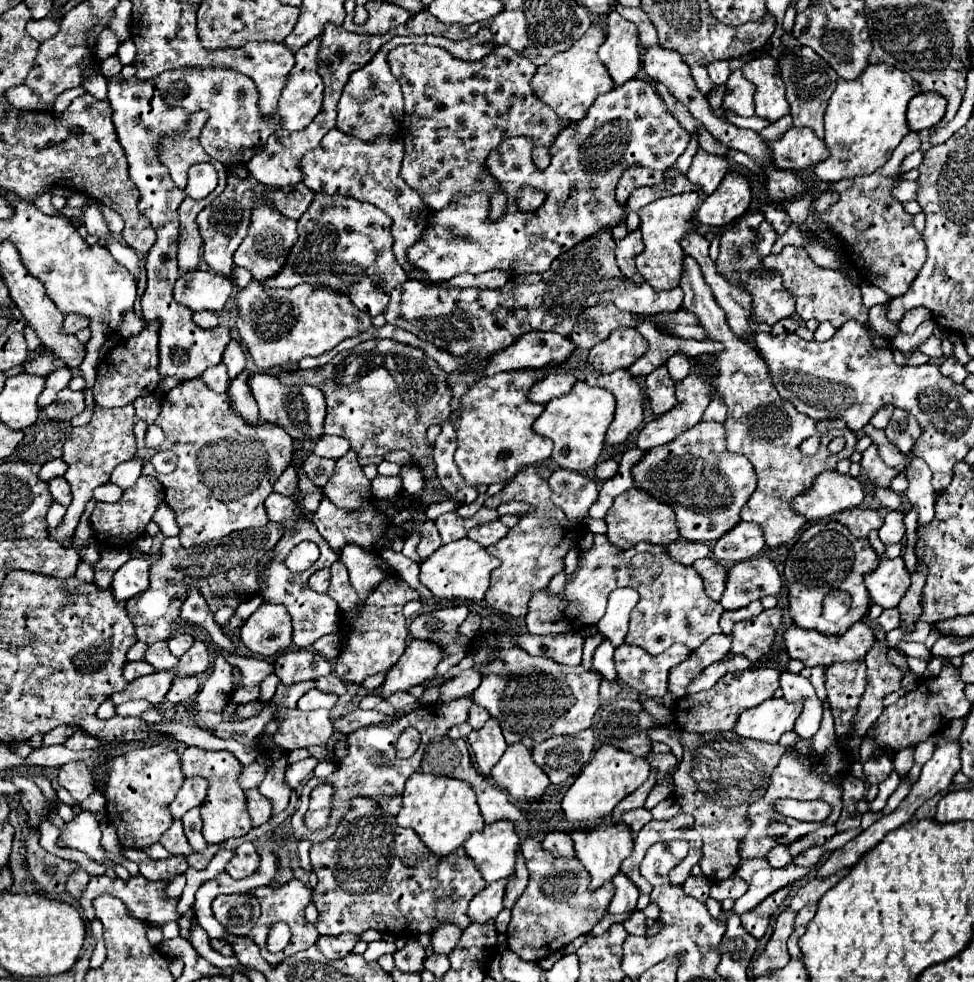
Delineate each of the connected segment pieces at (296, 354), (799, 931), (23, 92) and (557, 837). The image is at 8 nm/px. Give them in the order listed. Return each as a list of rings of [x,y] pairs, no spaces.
[[[252,280],[236,294],[234,302],[238,308],[238,334],[260,370],[282,368],[286,364],[300,362],[304,356],[320,356],[322,352],[332,350],[338,342],[372,326],[372,318],[358,310],[346,294],[326,286],[300,284],[286,290],[266,288]]]
[[[805,926],[796,927],[787,941],[788,952],[792,958],[802,959],[802,953],[798,946],[798,940],[805,931]]]
[[[24,84],[10,88],[6,92],[6,98],[8,98],[8,102],[12,102],[14,108],[20,108],[20,110],[34,110],[40,104],[40,98],[36,98],[32,94],[32,90],[28,90]]]
[[[550,832],[546,834],[546,838],[542,840],[544,850],[550,850],[552,856],[574,856],[574,846],[572,846],[572,838],[568,832]]]

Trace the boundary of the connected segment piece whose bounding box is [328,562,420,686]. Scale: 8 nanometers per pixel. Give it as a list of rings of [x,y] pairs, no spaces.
[[[334,562],[330,566],[332,572],[332,582],[328,588],[328,596],[336,600],[338,610],[340,610],[340,632],[344,632],[344,638],[348,640],[348,644],[344,644],[342,654],[336,658],[336,676],[346,680],[346,682],[354,682],[354,684],[362,684],[368,676],[390,670],[398,658],[404,654],[408,642],[408,628],[406,628],[406,618],[402,614],[402,608],[406,602],[410,600],[418,600],[420,594],[416,590],[412,590],[398,574],[388,574],[388,578],[384,578],[384,582],[370,594],[368,602],[364,604],[364,608],[360,610],[360,614],[356,616],[354,610],[358,606],[358,594],[356,590],[352,590],[352,584],[348,582],[348,572],[346,566],[342,562]]]

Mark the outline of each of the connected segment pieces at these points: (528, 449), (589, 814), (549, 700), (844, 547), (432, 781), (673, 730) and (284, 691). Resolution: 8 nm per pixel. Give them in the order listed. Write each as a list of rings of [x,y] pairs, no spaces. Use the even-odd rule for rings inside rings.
[[[556,362],[538,370],[500,372],[490,378],[480,378],[478,382],[474,382],[468,394],[460,398],[458,418],[454,422],[454,430],[458,436],[454,462],[458,464],[462,478],[470,486],[490,486],[498,480],[512,480],[514,474],[522,468],[550,458],[552,440],[532,430],[534,420],[544,410],[544,404],[530,402],[528,392],[552,368],[556,368]]]
[[[610,744],[600,746],[592,756],[592,762],[588,762],[588,766],[582,770],[582,774],[564,794],[562,810],[566,814],[566,820],[572,826],[590,826],[594,822],[598,824],[606,820],[622,798],[626,798],[646,782],[648,774],[650,774],[650,764],[646,758],[638,758]]]
[[[478,632],[468,644],[468,652],[474,656],[474,670],[482,672],[482,684],[476,688],[474,702],[490,712],[502,726],[502,734],[508,744],[524,744],[534,748],[550,736],[576,734],[592,726],[592,718],[600,706],[598,686],[602,674],[584,666],[564,666],[552,658],[534,658],[520,650],[516,638],[510,632]],[[492,660],[500,660],[504,670],[500,674],[484,672],[484,666]]]
[[[820,520],[812,526],[808,526],[800,538],[790,548],[790,554],[784,562],[784,574],[788,580],[788,600],[790,600],[790,616],[796,626],[806,630],[818,630],[820,634],[828,636],[840,636],[844,634],[852,624],[860,622],[870,608],[868,590],[864,586],[864,576],[868,572],[874,572],[878,566],[878,556],[870,548],[868,540],[852,540],[850,530],[846,526],[840,526],[836,520]],[[828,596],[836,596],[846,604],[840,604],[840,608],[846,610],[834,610],[824,612],[824,600]]]
[[[414,772],[408,778],[396,822],[398,826],[412,828],[422,838],[426,848],[440,856],[448,856],[452,850],[460,848],[468,840],[468,834],[472,834],[472,830],[484,828],[484,818],[470,784],[456,778],[432,776],[426,772]]]
[[[673,724],[649,730],[650,738],[653,741],[662,742],[669,746],[671,752],[676,756],[678,761],[681,762],[683,757],[683,748],[680,744],[679,734],[679,729]]]
[[[300,682],[298,686],[284,686],[280,684],[276,690],[276,700],[280,702],[280,706],[288,706],[288,708],[296,708],[296,702],[316,686],[316,682]]]

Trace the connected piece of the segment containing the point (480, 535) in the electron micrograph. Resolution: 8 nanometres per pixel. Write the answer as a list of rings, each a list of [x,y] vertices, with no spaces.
[[[500,520],[492,522],[492,524],[482,524],[478,528],[472,528],[468,532],[468,538],[480,542],[484,548],[496,544],[500,538],[504,538],[508,534],[508,526],[504,526]]]

